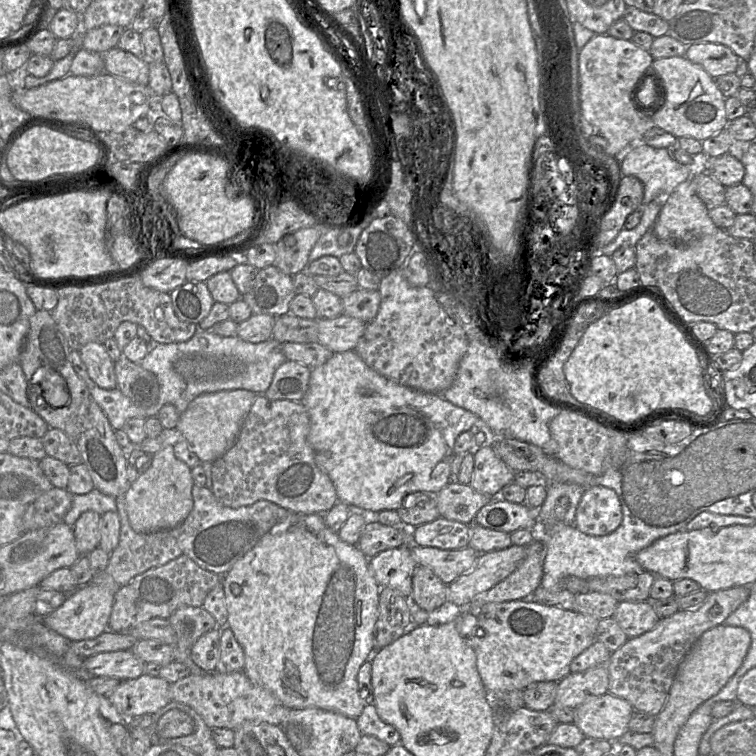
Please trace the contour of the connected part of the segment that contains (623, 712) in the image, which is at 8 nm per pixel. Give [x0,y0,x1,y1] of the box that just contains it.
[574,693,635,742]

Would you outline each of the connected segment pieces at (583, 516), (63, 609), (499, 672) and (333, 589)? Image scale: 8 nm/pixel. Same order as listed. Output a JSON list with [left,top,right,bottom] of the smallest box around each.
[[574,485,623,536],[41,583,115,642],[474,598,599,694],[221,513,381,720]]

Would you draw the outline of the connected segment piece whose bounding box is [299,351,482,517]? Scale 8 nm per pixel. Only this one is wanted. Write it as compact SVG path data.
M346 351L334 353L325 363L311 369L310 380L304 398L299 401L308 411L310 417L310 430L307 442L313 451L313 457L317 467L324 472L332 481L338 501L352 509L375 516L384 510L397 511L403 499L415 492L438 493L452 481L451 464L455 456L454 445L457 437L466 431L472 431L482 424L480 419L473 413L453 405L442 397L441 394L431 394L400 385L368 367L365 362L354 352Z

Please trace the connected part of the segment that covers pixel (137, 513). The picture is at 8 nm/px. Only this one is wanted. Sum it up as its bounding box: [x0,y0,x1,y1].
[125,444,193,533]

